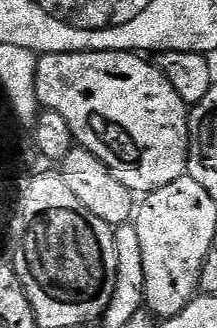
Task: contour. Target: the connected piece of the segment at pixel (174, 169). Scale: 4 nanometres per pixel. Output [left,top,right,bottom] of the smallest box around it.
[35,51,189,193]

